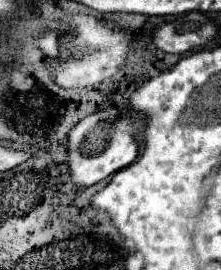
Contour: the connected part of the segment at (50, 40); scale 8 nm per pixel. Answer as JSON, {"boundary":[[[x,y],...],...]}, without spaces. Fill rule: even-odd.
{"boundary":[[[49,31],[45,37],[41,37],[39,41],[39,47],[45,51],[45,55],[49,57],[55,57],[57,55],[57,33],[55,31]]]}

